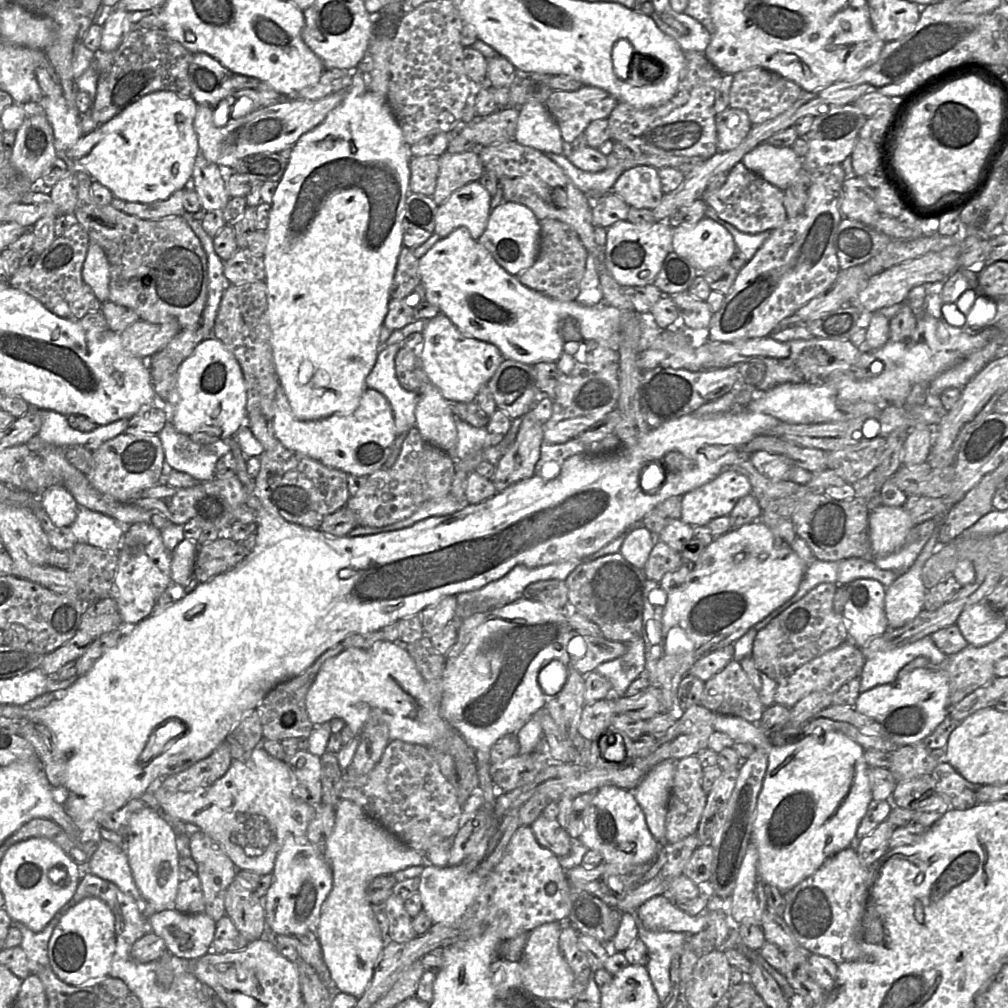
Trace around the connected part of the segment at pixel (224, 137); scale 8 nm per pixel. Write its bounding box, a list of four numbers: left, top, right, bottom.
[194,68,368,174]

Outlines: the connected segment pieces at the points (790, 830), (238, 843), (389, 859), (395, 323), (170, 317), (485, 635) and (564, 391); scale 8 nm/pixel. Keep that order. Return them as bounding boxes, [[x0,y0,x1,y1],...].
[[713,714,873,894],[150,746,315,876],[315,799,425,999],[383,282,426,330],[74,170,208,330],[440,597,582,809],[543,340,620,444]]

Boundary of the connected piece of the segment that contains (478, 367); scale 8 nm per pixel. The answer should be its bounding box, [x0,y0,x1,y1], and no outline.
[421,313,505,401]

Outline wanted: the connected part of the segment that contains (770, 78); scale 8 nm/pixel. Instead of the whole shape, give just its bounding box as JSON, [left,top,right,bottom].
[729,67,803,125]

